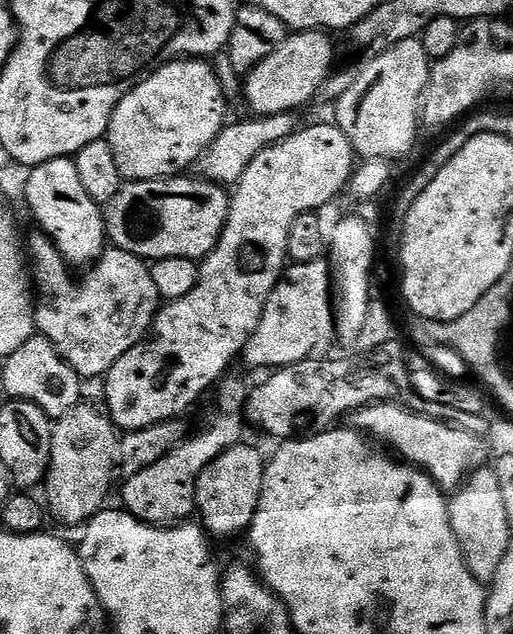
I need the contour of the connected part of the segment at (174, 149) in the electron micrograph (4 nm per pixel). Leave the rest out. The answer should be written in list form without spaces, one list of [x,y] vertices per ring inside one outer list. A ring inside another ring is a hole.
[[[202,58],[171,60],[139,79],[116,106],[104,137],[112,146],[112,158],[116,158],[116,170],[120,170],[123,181],[163,180],[166,176],[185,173],[227,123],[226,96],[227,89],[218,80],[215,65]]]

